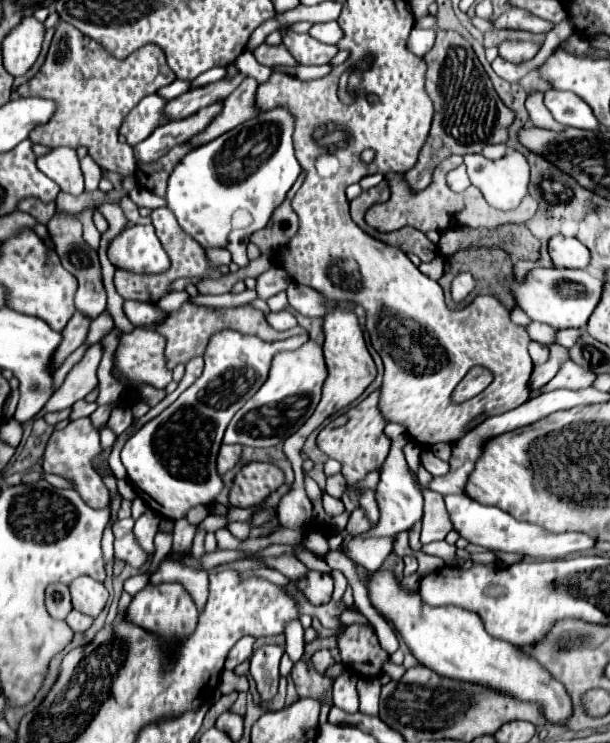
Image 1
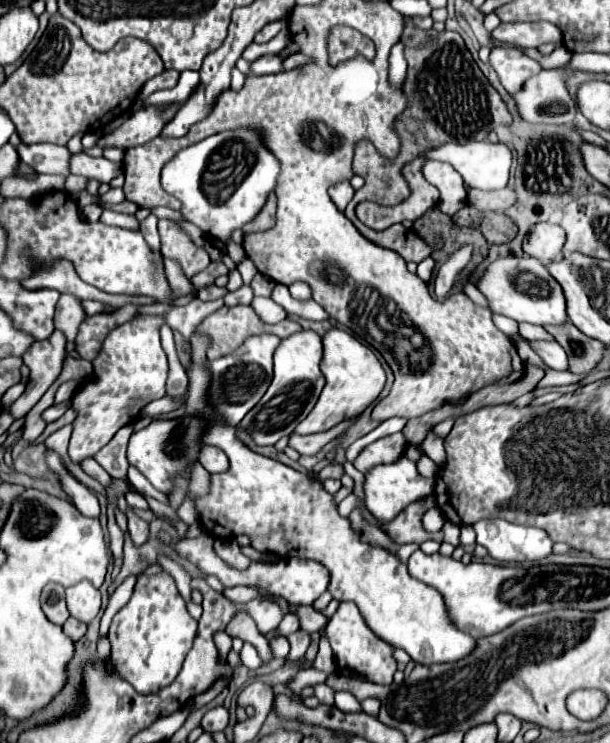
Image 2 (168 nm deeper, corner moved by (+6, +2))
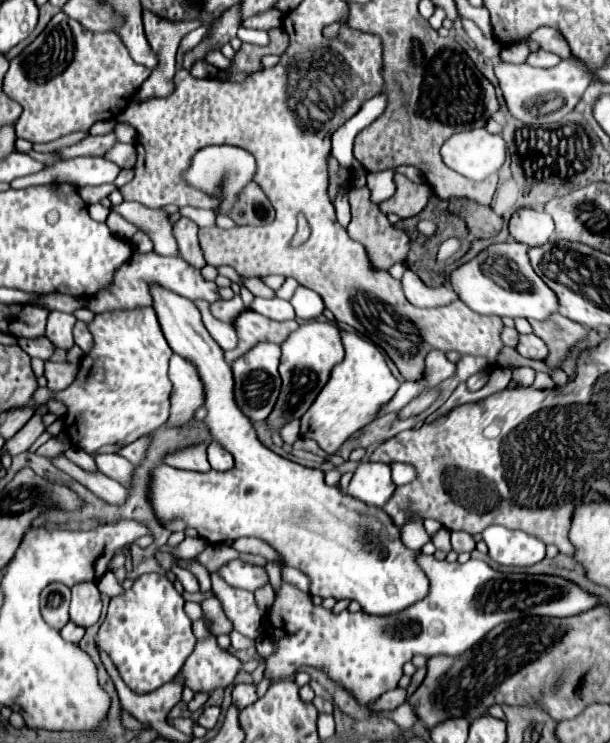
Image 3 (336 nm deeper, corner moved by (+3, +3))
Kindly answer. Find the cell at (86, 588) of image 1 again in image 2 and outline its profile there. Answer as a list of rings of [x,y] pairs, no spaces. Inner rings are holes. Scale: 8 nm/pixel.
[[[79,581],[67,589],[67,609],[79,621],[93,621],[101,609],[101,593],[89,581]]]

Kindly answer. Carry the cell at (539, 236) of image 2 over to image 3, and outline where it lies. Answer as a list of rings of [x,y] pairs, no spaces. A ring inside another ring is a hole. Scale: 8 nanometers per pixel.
[[[520,208],[508,222],[510,234],[516,242],[522,242],[530,248],[544,246],[554,236],[554,220],[546,212],[538,212],[532,208]]]

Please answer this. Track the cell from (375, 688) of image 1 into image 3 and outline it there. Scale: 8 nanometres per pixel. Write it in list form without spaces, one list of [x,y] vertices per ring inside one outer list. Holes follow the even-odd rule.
[[[394,688],[390,692],[384,692],[378,700],[370,704],[370,710],[394,710],[406,700],[406,690],[404,688]]]

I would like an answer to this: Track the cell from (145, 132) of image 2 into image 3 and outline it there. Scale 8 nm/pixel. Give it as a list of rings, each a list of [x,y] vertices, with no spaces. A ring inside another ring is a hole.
[[[102,134],[102,136],[88,136],[82,142],[58,150],[64,158],[76,158],[76,156],[104,156],[112,146],[116,144],[116,134]]]

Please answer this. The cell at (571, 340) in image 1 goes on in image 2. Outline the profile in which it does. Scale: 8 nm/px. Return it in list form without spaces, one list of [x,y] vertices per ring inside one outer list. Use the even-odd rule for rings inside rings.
[[[519,323],[519,335],[527,341],[533,341],[533,339],[553,339],[543,327],[539,325],[531,325],[531,323]]]

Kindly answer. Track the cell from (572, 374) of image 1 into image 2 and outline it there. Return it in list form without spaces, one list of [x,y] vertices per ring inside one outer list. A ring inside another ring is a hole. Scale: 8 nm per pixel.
[[[529,341],[529,345],[547,367],[557,369],[557,371],[567,369],[567,353],[557,341]]]

